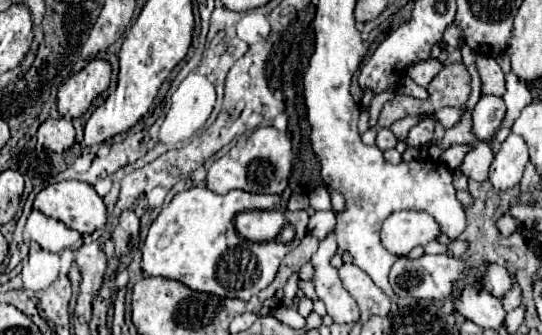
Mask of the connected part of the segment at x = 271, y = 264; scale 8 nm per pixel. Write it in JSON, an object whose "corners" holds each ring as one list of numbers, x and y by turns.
{"corners":[[195,186,185,192,175,194,171,204,161,210,161,214,155,218,155,222,149,228,149,234,143,244,143,260,141,260,143,272,147,276,165,276,165,278,179,280,185,286,189,286,191,290,249,300,251,296,255,296,259,290,267,288,273,282,283,256,297,246,297,238,289,244,283,244,277,240,251,242,251,240,245,240,237,234,233,218,245,210,275,210,279,206,279,200,281,198,273,196,273,194,271,196,269,194,249,194,243,190,215,194,207,186]]}

